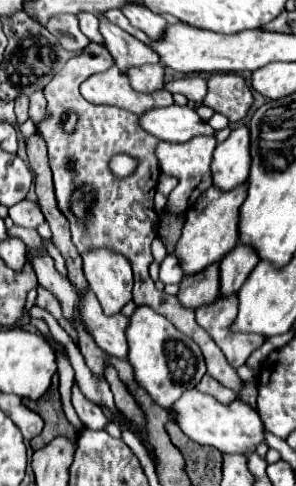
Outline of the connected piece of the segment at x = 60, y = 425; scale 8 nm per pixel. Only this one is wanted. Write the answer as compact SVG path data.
M58 375L52 379L50 391L42 399L38 399L38 401L24 399L24 405L30 407L32 411L36 411L44 419L44 423L46 423L44 429L42 429L42 433L30 441L30 445L32 445L34 451L40 449L40 447L44 447L46 443L50 443L58 435L66 435L66 437L70 437L74 441L76 429L68 423L68 419L66 419L66 415L62 411L60 393L58 393Z

